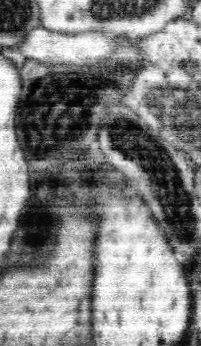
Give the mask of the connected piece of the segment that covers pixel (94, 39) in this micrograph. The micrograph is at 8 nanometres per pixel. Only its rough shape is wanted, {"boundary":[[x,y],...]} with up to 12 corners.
{"boundary":[[43,25],[19,51],[43,64],[95,66],[115,49],[112,35],[67,34]]}

